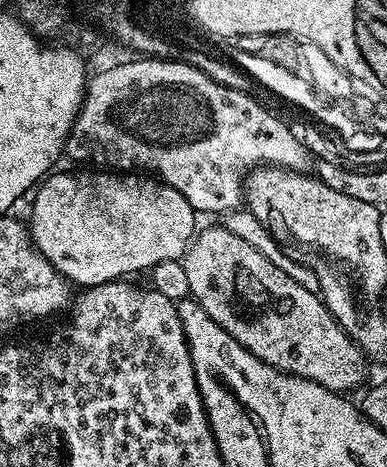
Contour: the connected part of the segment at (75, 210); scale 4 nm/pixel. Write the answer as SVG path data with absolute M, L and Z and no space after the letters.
M72 169L76 171L64 171L61 175L52 173L47 176L35 188L34 196L36 200L32 203L32 223L30 222L30 234L32 244L42 253L42 257L46 257L46 261L50 261L50 265L54 265L54 269L58 269L68 280L69 284L77 285L87 289L97 287L103 283L115 283L123 280L125 277L132 277L135 271L147 272L149 269L156 267L162 261L170 261L171 259L180 259L184 252L187 251L189 243L192 242L197 234L196 219L198 212L192 208L190 201L186 201L186 197L182 197L182 193L178 193L178 189L174 189L169 183L165 183L156 177L149 177L144 173L121 173L111 169Z

